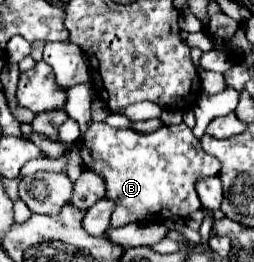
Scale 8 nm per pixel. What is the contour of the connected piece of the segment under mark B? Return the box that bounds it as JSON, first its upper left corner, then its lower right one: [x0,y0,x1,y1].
[82,122,220,226]

